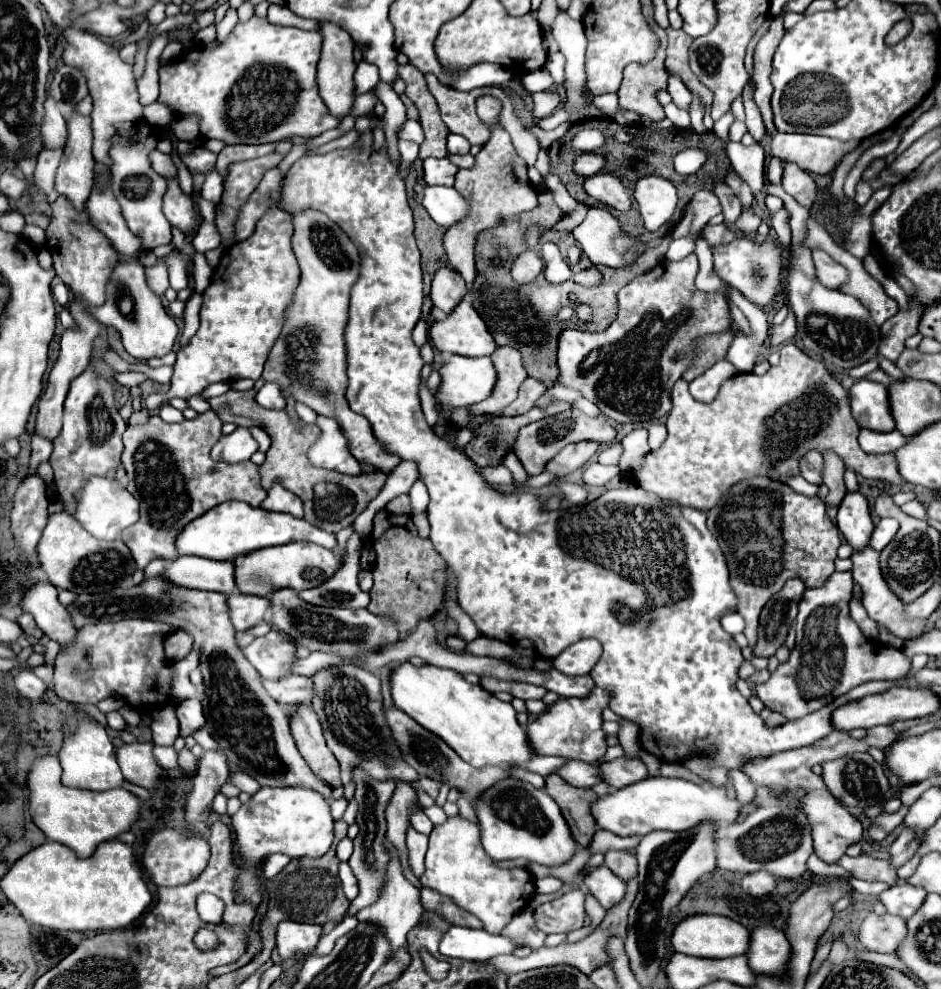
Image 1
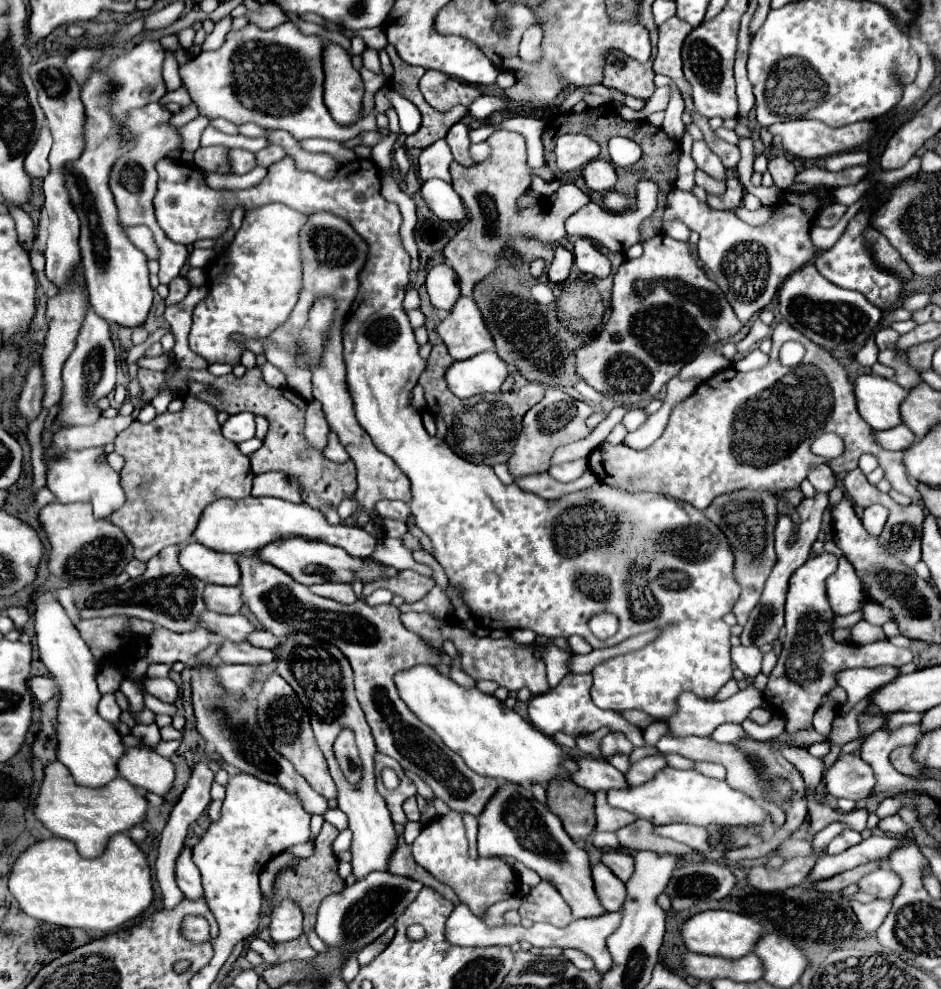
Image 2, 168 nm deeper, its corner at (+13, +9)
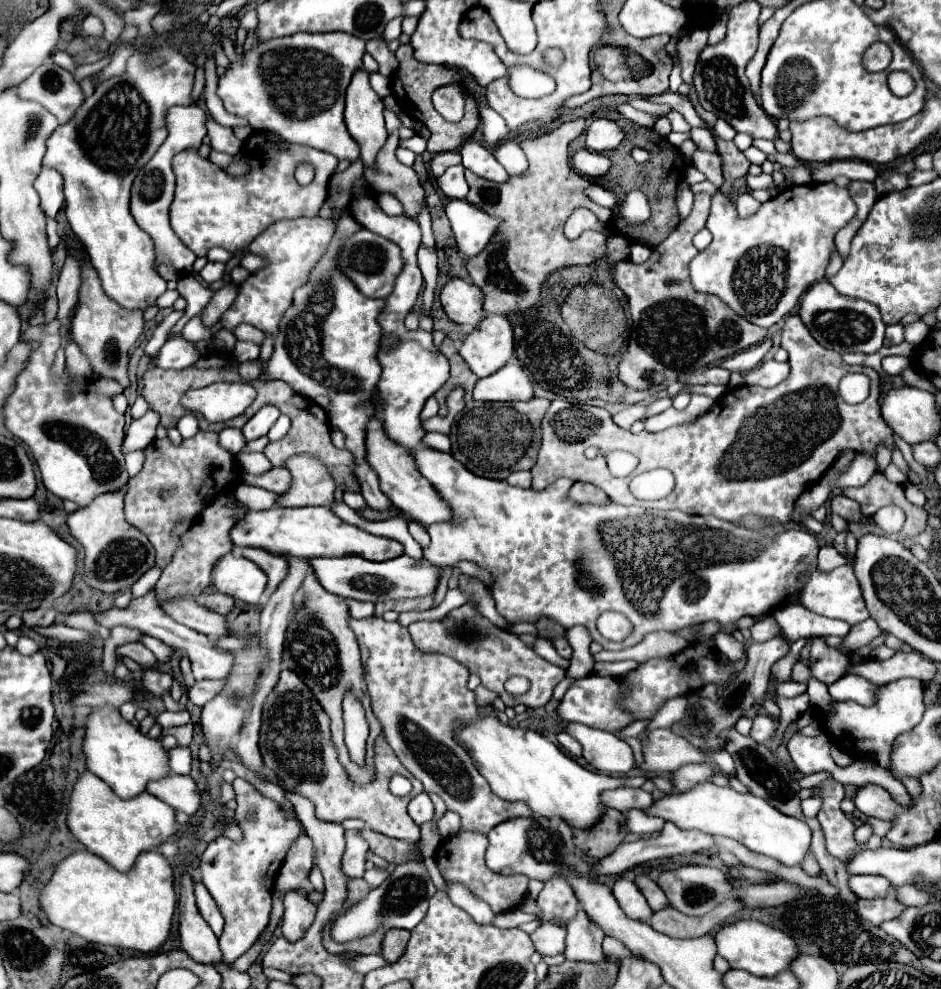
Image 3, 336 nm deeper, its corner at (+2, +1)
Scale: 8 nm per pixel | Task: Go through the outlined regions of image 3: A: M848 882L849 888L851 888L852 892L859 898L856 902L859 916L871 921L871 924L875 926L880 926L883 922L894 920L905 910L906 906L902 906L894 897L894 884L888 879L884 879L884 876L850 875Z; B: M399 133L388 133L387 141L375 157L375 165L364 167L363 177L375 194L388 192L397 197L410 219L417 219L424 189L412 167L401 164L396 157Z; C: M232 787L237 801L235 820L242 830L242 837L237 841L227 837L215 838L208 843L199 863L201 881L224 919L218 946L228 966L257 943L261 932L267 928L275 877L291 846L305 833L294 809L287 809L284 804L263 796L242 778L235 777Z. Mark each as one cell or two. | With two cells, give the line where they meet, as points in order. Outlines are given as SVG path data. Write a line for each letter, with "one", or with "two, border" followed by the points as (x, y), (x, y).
A: two, border (892, 892), (890, 891), (881, 898), (859, 899)
B: one
C: one

